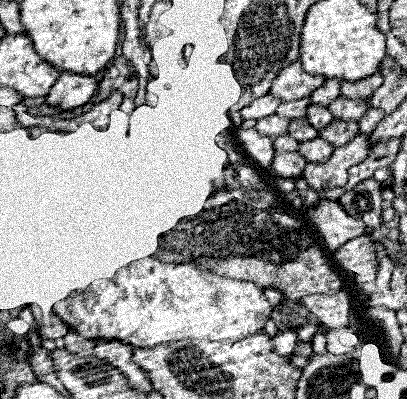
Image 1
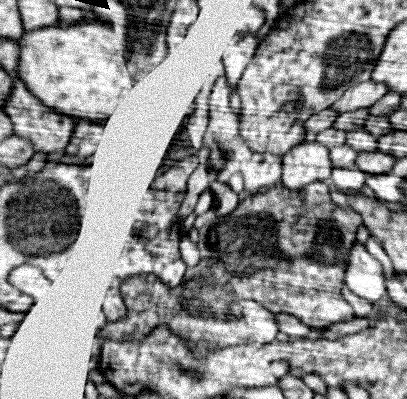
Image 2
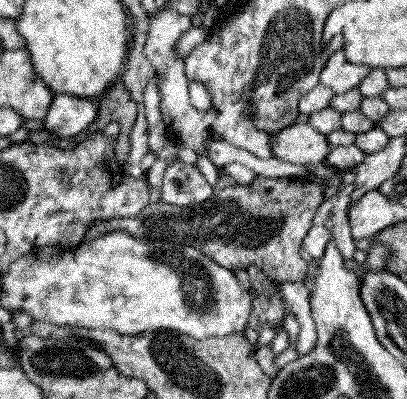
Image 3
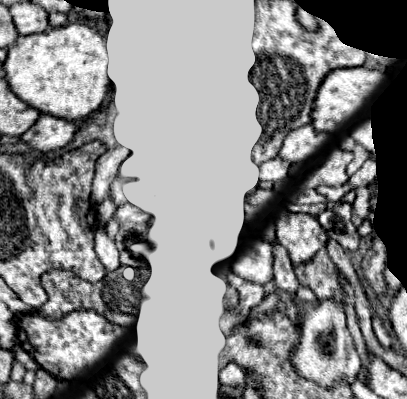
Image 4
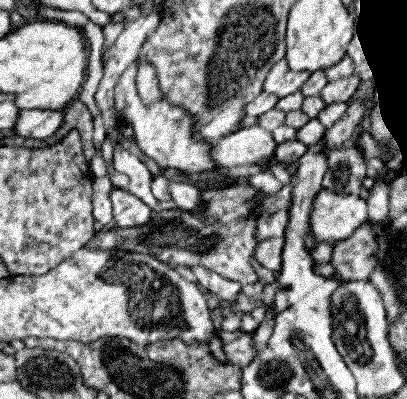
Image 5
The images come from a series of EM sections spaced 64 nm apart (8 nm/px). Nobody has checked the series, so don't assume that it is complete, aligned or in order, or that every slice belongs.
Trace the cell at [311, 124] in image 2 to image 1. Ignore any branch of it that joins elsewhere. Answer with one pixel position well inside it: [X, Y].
[265, 107]

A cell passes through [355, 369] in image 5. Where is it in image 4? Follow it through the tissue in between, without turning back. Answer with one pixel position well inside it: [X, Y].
[328, 352]

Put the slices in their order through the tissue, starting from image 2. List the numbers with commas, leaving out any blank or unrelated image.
2, 4, 1, 3, 5

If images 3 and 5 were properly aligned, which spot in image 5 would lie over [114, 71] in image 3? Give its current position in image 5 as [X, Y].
[70, 87]

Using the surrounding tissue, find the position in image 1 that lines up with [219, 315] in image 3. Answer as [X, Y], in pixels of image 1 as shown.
[240, 322]

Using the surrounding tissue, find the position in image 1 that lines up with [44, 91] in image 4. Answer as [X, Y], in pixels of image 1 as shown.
[56, 44]

